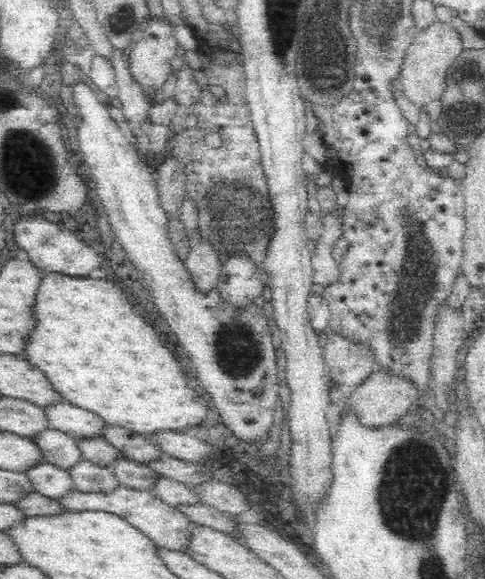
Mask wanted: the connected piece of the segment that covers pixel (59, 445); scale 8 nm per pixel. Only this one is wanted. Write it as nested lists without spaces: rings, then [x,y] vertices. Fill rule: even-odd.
[[[58,429],[44,431],[36,440],[50,463],[72,470],[79,462],[86,461],[78,441]]]

